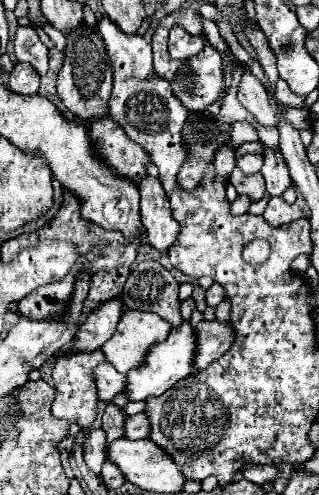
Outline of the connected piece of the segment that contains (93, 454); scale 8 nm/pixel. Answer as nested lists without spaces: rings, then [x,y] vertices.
[[[94,430],[84,440],[84,460],[96,476],[100,476],[100,468],[104,464],[104,444],[106,444],[104,430]]]

